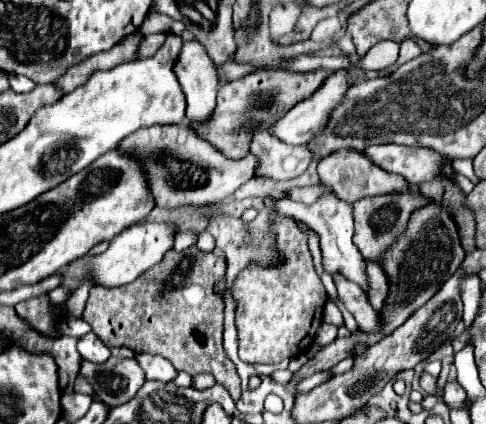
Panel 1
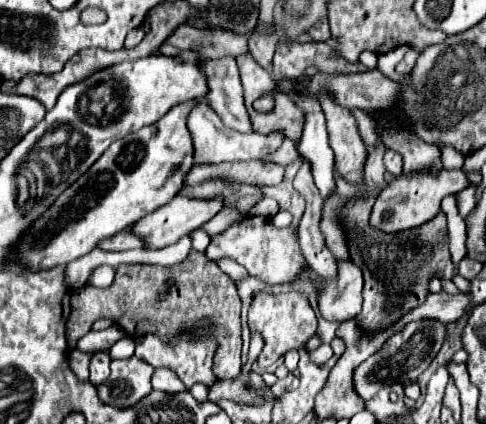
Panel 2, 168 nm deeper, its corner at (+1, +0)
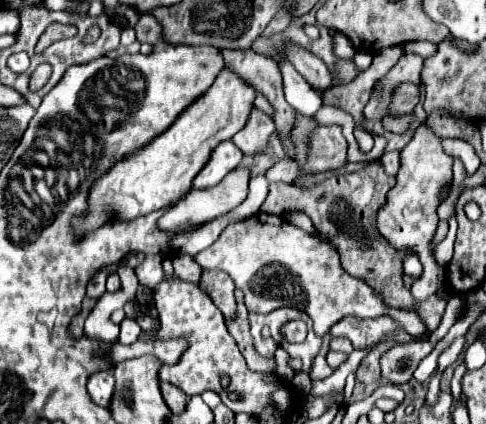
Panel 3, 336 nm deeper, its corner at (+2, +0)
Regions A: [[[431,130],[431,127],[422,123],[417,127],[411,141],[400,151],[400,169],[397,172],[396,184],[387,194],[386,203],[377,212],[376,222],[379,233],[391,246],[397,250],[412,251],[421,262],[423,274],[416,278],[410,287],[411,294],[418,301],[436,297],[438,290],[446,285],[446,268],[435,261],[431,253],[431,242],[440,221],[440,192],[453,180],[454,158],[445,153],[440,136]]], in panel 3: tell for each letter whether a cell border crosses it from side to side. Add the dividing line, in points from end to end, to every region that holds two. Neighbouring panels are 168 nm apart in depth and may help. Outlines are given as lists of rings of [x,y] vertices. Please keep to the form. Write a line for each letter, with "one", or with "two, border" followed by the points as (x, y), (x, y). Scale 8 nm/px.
A: one

